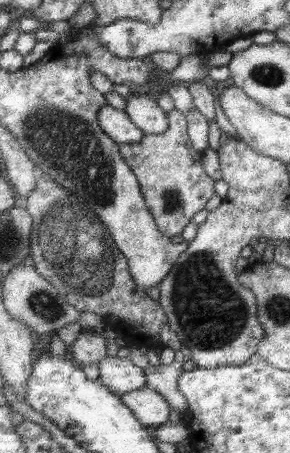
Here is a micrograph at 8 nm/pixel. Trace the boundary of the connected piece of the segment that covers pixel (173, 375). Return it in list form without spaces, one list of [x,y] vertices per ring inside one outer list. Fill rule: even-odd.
[[[174,360],[167,365],[148,365],[145,370],[146,384],[163,396],[170,406],[170,410],[181,412],[179,422],[184,424],[184,414],[187,411],[187,401],[177,391],[177,379],[182,373],[182,361]]]

